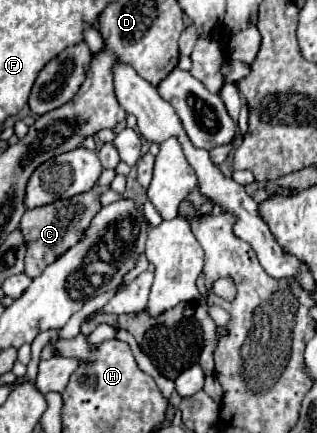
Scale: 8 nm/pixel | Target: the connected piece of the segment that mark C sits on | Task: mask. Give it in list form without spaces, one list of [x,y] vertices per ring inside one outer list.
[[[86,191],[80,195],[74,195],[70,199],[60,199],[50,205],[42,205],[36,209],[28,209],[22,215],[20,231],[24,235],[26,243],[26,275],[30,279],[36,279],[42,275],[42,271],[54,263],[60,255],[64,255],[70,247],[74,247],[78,241],[86,237],[86,229],[90,227],[94,215],[102,209],[100,195],[96,191]]]

